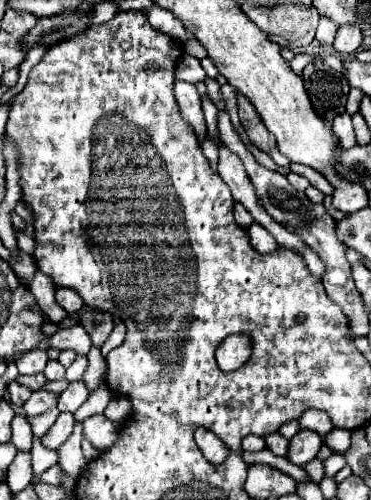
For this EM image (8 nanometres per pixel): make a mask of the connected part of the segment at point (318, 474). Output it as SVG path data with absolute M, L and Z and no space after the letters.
M317 458L309 461L304 469L307 471L308 476L311 477L311 481L315 481L315 483L319 483L325 477L323 463Z

